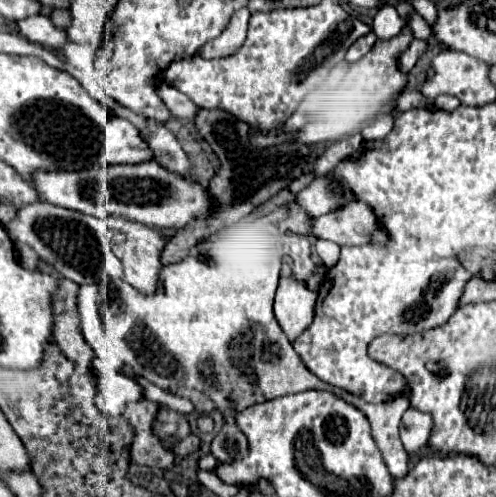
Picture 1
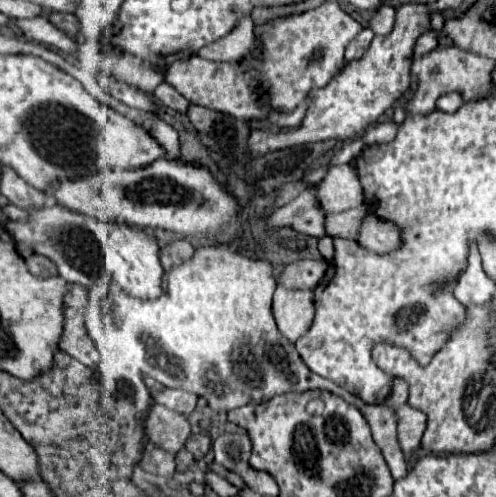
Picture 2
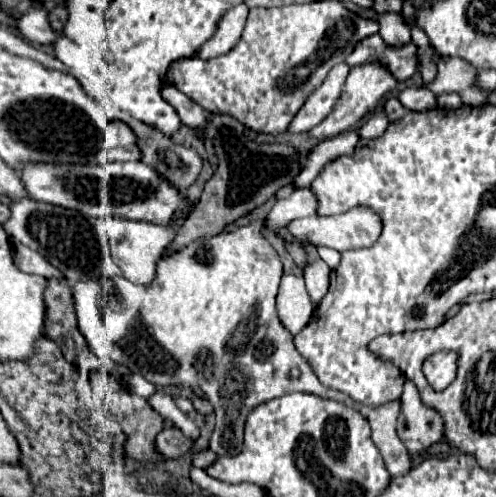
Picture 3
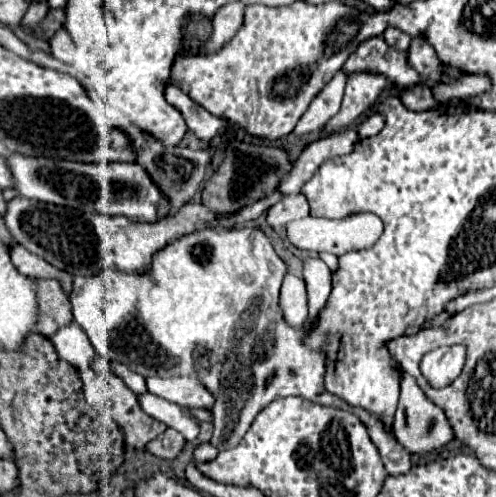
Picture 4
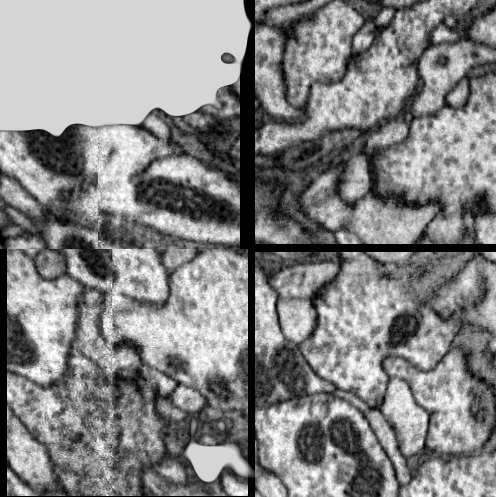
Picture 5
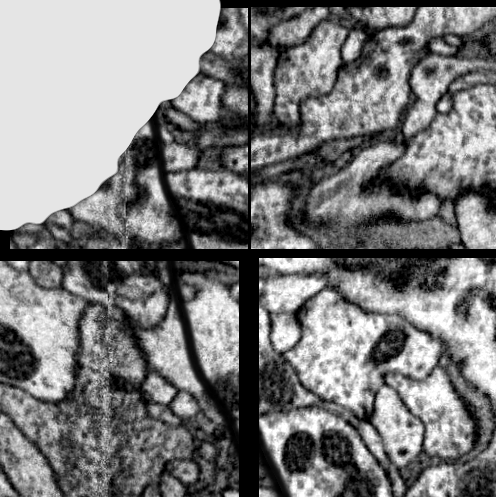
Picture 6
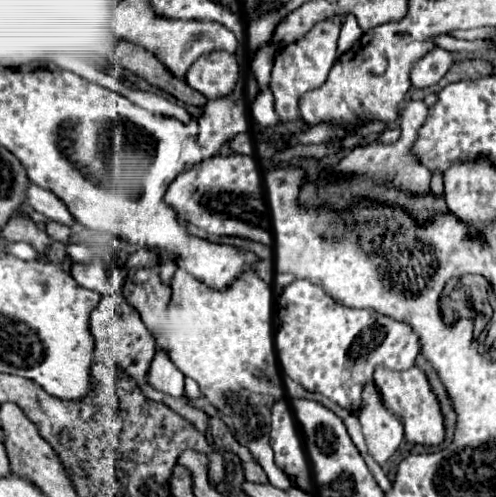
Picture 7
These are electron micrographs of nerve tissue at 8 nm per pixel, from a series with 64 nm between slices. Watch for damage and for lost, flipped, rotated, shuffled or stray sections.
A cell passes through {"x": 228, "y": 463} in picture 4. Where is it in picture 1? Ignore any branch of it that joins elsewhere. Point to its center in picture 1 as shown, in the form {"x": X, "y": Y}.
{"x": 318, "y": 451}

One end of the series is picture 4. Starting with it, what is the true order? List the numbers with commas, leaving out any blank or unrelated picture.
4, 3, 1, 2, 5, 6, 7

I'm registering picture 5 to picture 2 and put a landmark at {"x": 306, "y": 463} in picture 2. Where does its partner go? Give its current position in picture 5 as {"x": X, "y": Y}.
{"x": 312, "y": 466}

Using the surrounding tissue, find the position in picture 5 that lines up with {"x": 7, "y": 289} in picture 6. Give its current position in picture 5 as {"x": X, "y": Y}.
{"x": 15, "y": 277}

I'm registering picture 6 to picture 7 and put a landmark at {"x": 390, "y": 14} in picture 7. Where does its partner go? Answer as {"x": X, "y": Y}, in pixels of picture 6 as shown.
{"x": 394, "y": 21}

